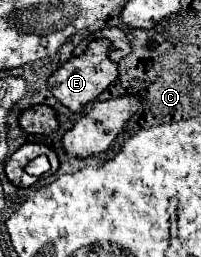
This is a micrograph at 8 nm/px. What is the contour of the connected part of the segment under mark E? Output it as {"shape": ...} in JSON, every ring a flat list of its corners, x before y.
{"shape":[[96,39,89,43,87,51,71,57,67,63,63,63,51,77,49,77,49,89,57,101,61,101,69,111,81,113,85,111,85,105,93,103,99,93,103,93,115,79,117,79,117,65,109,61,107,51,111,42,106,39]]}

